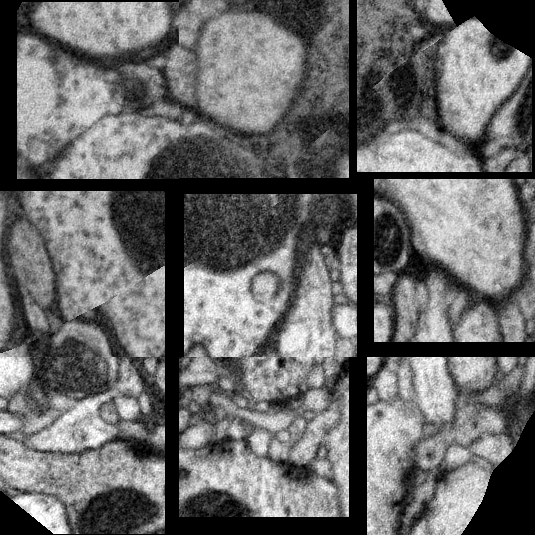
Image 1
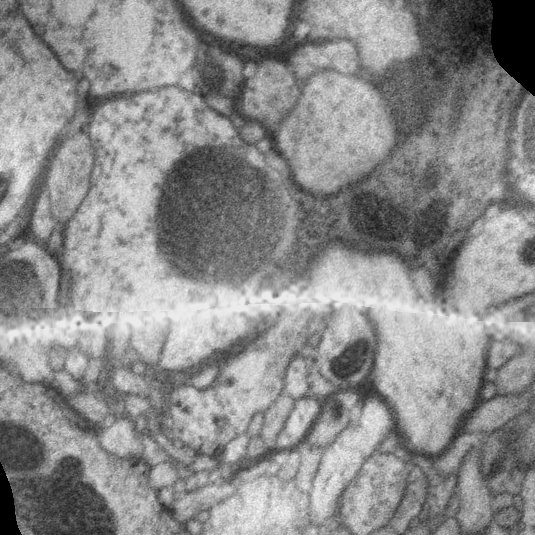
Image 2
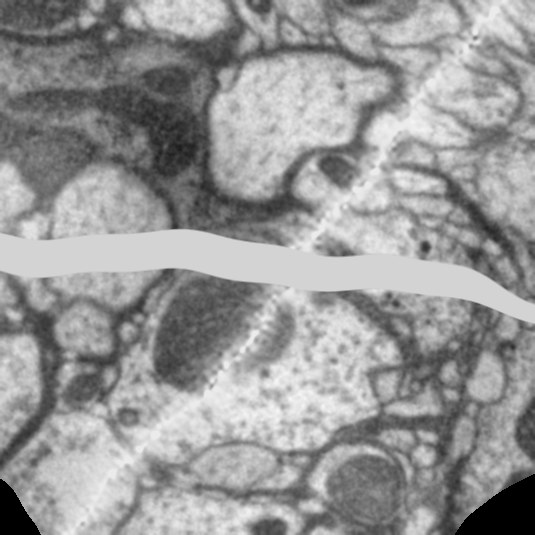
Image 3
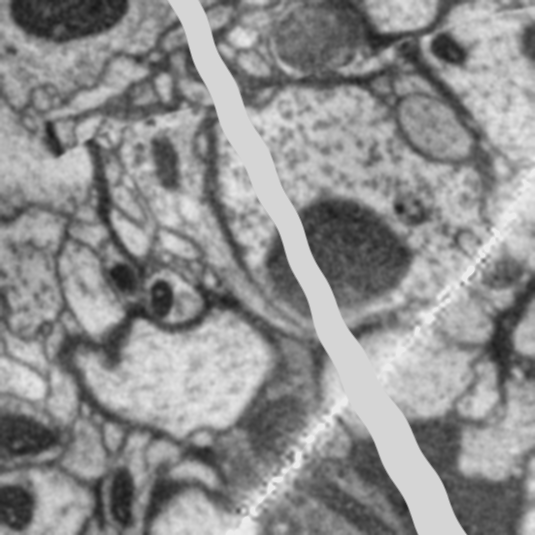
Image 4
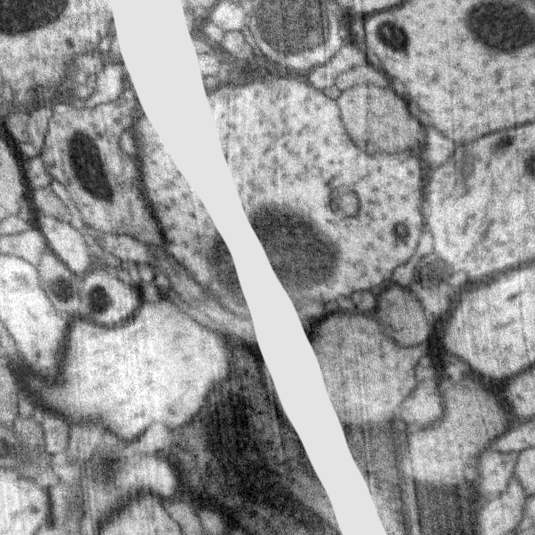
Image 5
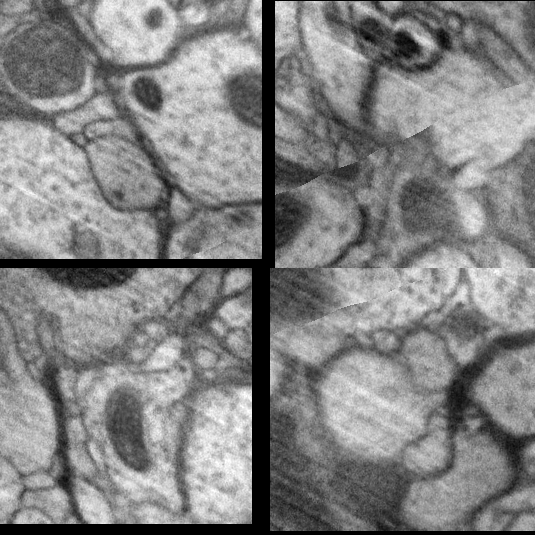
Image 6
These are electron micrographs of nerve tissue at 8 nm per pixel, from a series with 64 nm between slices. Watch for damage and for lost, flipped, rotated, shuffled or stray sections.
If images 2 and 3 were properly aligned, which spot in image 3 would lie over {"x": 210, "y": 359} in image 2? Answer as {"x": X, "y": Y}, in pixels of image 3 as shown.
{"x": 382, "y": 320}

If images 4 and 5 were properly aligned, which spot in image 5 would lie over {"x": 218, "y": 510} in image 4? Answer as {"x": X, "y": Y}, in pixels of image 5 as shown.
{"x": 166, "y": 506}

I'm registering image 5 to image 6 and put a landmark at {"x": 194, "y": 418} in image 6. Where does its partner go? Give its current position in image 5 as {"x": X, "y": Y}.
{"x": 147, "y": 143}

